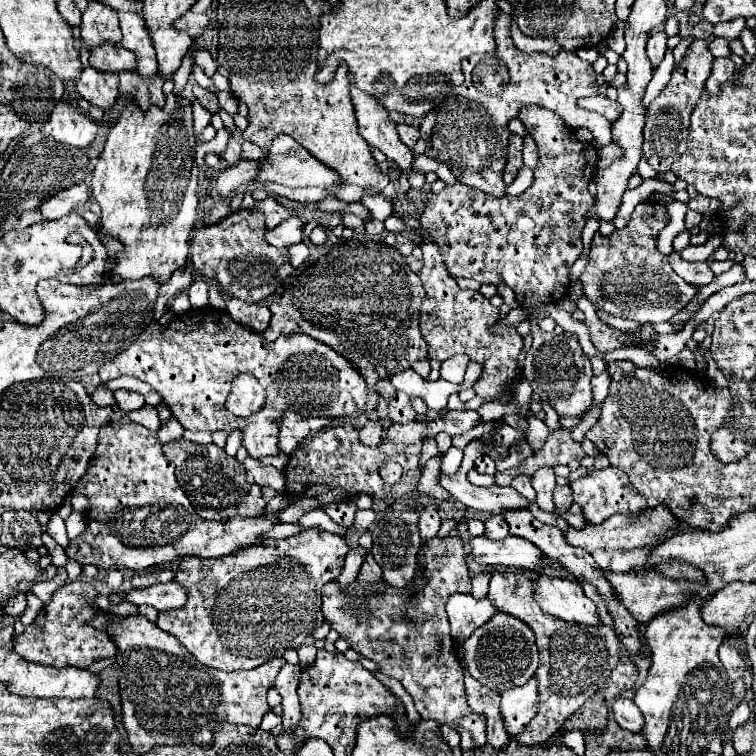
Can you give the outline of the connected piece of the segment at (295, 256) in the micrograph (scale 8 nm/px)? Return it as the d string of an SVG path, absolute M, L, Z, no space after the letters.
M300 242L289 246L290 262L295 269L300 269L304 264L309 261L309 250L305 243Z

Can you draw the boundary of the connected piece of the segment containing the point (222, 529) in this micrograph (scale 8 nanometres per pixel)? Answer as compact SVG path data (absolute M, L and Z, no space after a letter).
M113 423L103 427L99 437L99 445L95 457L85 473L85 477L77 485L77 493L89 497L91 515L87 517L87 529L75 537L67 547L67 557L75 557L81 565L93 563L99 569L111 567L127 567L135 571L143 571L151 565L171 563L181 555L197 555L197 557L223 557L245 547L257 545L269 529L279 525L279 511L261 515L261 517L233 517L231 521L207 521L203 519L185 491L179 487L175 479L175 465L171 465L157 441L155 433L137 423Z

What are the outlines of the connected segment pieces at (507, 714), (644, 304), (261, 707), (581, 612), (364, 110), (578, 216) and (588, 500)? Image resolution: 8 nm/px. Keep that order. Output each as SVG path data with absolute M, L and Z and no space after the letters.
M531 677L527 685L513 687L501 693L501 713L507 723L509 737L515 737L527 723L533 721L539 709L537 679Z
M643 201L633 211L627 227L615 229L611 235L595 233L589 265L581 275L581 283L585 297L591 299L597 309L637 323L661 323L669 321L697 295L699 287L685 283L671 269L669 259L657 249L657 235L667 223L665 203Z
M101 611L95 619L91 619L91 623L95 627L105 627L117 641L115 657L123 705L121 713L129 731L127 741L135 753L149 753L161 745L193 743L207 747L213 741L215 727L219 723L245 723L259 727L263 715L269 711L265 695L275 683L285 659L271 659L251 671L241 671L241 675L239 671L225 673L201 665L179 641L175 641L173 635L165 633L143 615L119 617L105 615Z
M539 575L535 579L535 599L541 609L557 619L579 625L603 625L597 605L583 593L583 589L567 579Z
M349 73L349 79L351 79L351 99L357 113L359 133L363 135L363 139L371 147L381 149L391 161L395 161L401 167L401 171L411 171L413 153L399 141L395 121L389 117L389 113L383 109L383 105L379 105L375 97L371 97L369 93L361 91L355 85L353 73Z
M527 105L519 111L519 121L525 125L527 133L537 143L539 163L535 167L533 185L517 197L491 197L479 189L457 183L447 185L439 193L431 193L429 201L421 215L421 227L439 241L443 249L445 267L453 277L469 277L479 283L505 283L513 289L515 299L521 309L531 311L537 305L555 305L559 303L569 289L569 269L583 253L581 229L585 225L587 211L595 205L595 199L587 191L591 175L597 169L597 151L593 145L581 143L575 137L575 131L569 125L563 125L553 111Z
M611 465L599 471L591 471L585 477L579 477L577 481L569 483L569 487L573 491L573 503L577 503L583 509L583 515L587 517L589 523L601 523L603 519L615 513L637 513L647 507L647 501L639 491L635 491L625 471Z

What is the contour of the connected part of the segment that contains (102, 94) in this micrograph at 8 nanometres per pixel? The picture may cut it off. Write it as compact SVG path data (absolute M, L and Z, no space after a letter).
M89 65L87 69L83 69L75 89L83 99L99 105L103 111L111 109L119 95L119 73L99 71Z

